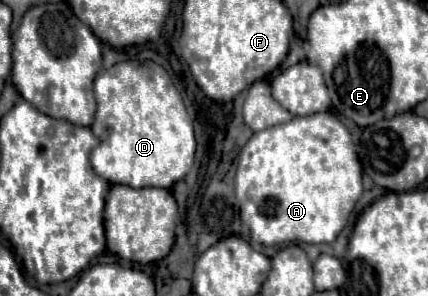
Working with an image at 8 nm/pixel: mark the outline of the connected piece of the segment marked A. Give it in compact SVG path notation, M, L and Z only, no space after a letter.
M314 113L254 133L240 151L234 187L240 219L250 225L252 241L262 245L286 241L332 243L362 195L362 165L346 125L332 113Z

